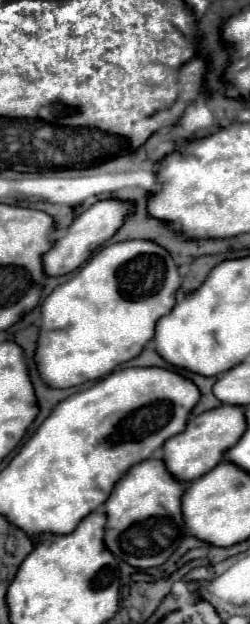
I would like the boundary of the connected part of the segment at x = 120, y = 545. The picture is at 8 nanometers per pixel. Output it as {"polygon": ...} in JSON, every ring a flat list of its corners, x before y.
{"polygon":[[159,457,141,461,137,465,133,465,113,487,111,495,107,497,103,511,107,515,107,523,105,523,105,547,121,561,129,563,131,567,137,569,147,569,147,567,157,567,163,565,171,553,177,549,177,543,183,539,185,535,185,523,181,517,181,493,185,491,185,485,177,485,177,481,173,481,173,477,169,477,169,473,165,473,165,465,161,465]]}

